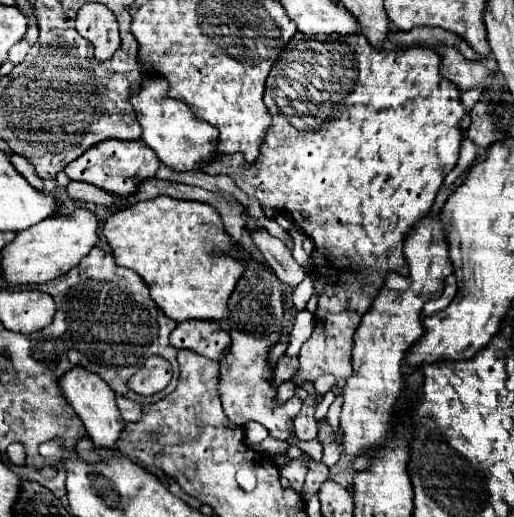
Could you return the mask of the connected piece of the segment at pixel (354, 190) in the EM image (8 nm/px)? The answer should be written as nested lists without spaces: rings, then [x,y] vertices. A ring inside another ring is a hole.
[[[337,34],[327,36],[325,40],[313,40],[311,50],[299,50],[301,56],[297,56],[297,62],[275,62],[267,84],[265,84],[265,106],[269,108],[269,114],[273,118],[271,126],[267,128],[265,140],[261,144],[261,154],[255,162],[245,162],[245,160],[233,160],[233,156],[221,156],[221,160],[215,160],[213,164],[207,166],[209,174],[227,174],[235,180],[235,184],[249,196],[257,198],[261,202],[263,208],[271,208],[277,212],[287,212],[291,214],[293,222],[297,226],[301,226],[305,230],[305,234],[313,240],[315,250],[311,252],[311,272],[303,280],[303,284],[299,284],[293,291],[293,307],[298,309],[298,299],[310,299],[315,294],[313,282],[317,276],[327,278],[327,288],[321,292],[319,302],[317,302],[317,312],[315,312],[315,320],[319,324],[323,324],[321,328],[313,328],[311,338],[301,346],[299,350],[299,370],[293,376],[293,380],[299,384],[301,380],[315,380],[317,376],[323,374],[331,374],[339,380],[347,380],[351,376],[351,348],[353,348],[353,334],[359,326],[361,316],[365,314],[365,310],[369,308],[369,302],[377,296],[377,290],[381,288],[381,276],[385,276],[387,272],[397,272],[401,276],[409,274],[409,266],[407,260],[403,256],[403,240],[405,240],[405,232],[419,222],[419,218],[423,218],[437,196],[437,190],[441,188],[445,176],[455,168],[457,160],[459,160],[459,148],[461,148],[461,140],[463,134],[459,130],[459,120],[467,114],[467,110],[463,108],[463,104],[459,102],[459,90],[457,86],[451,86],[451,82],[443,82],[443,78],[439,76],[439,54],[435,54],[433,50],[427,50],[423,46],[415,46],[415,48],[407,48],[407,50],[383,50],[383,54],[379,54],[377,50],[371,50],[371,46],[367,46],[367,38],[363,38],[361,34],[353,34],[347,38],[339,38]]]

